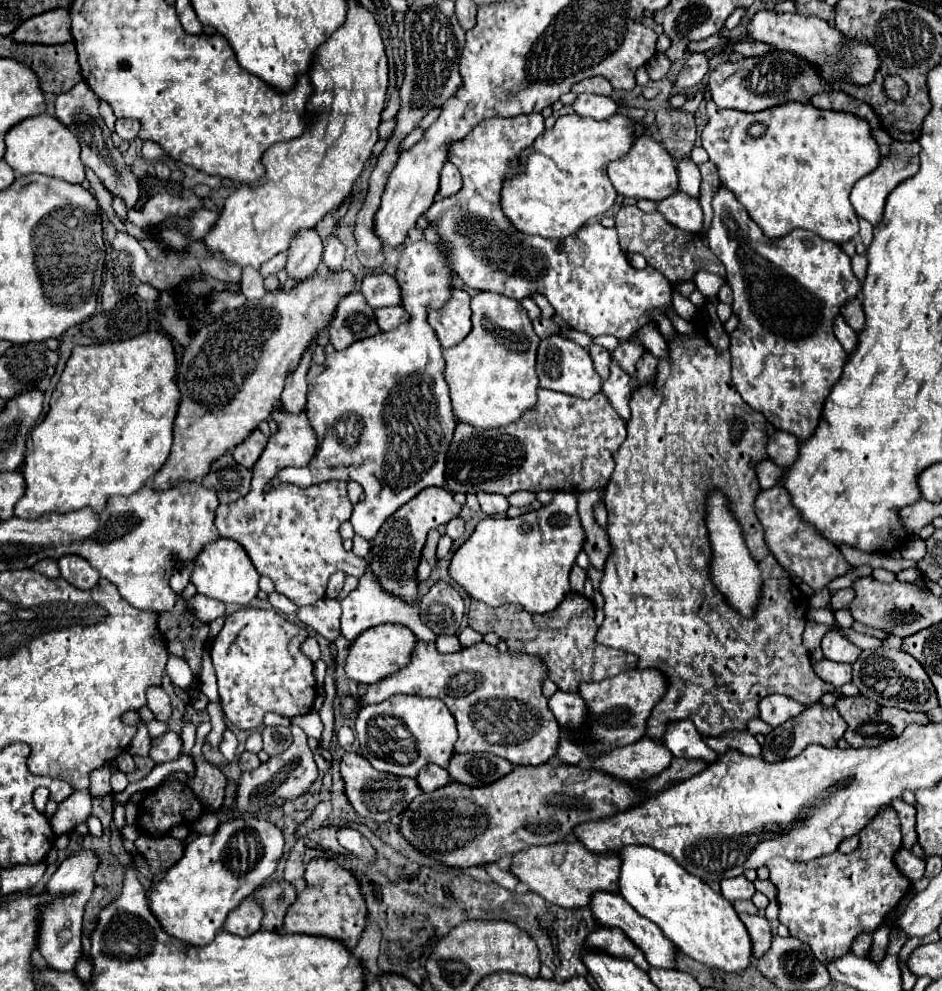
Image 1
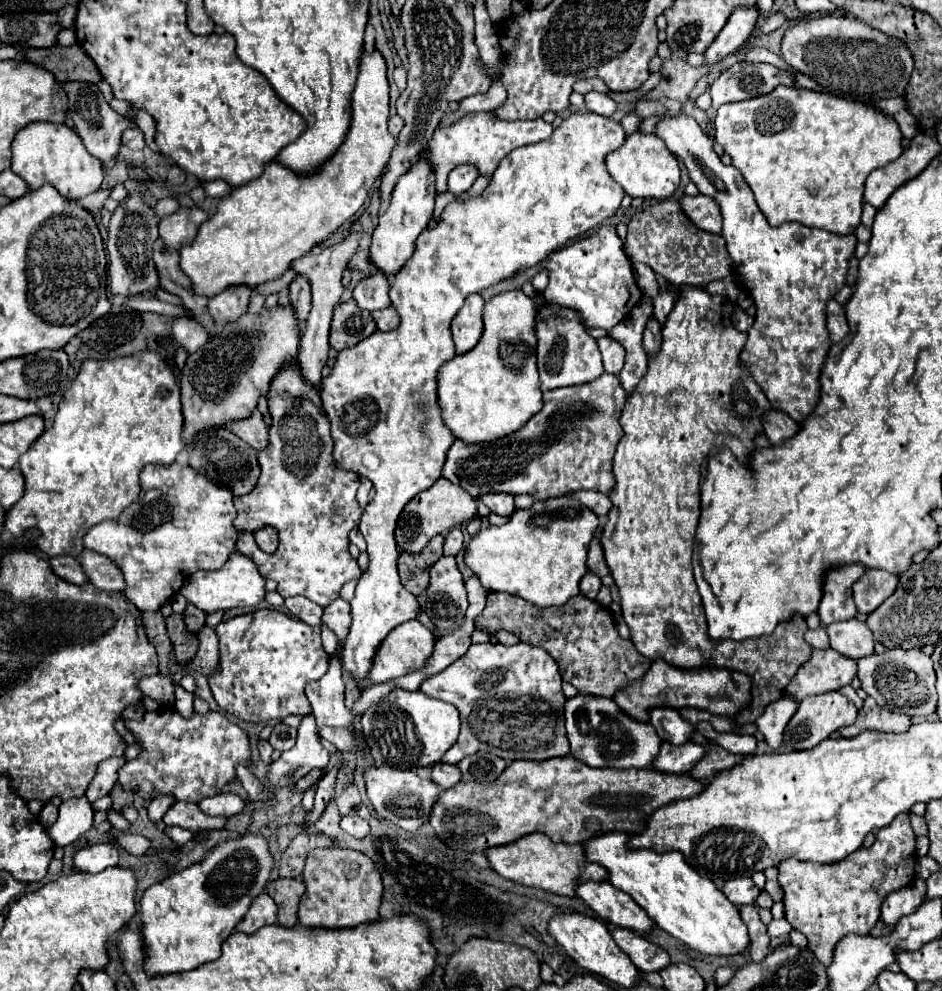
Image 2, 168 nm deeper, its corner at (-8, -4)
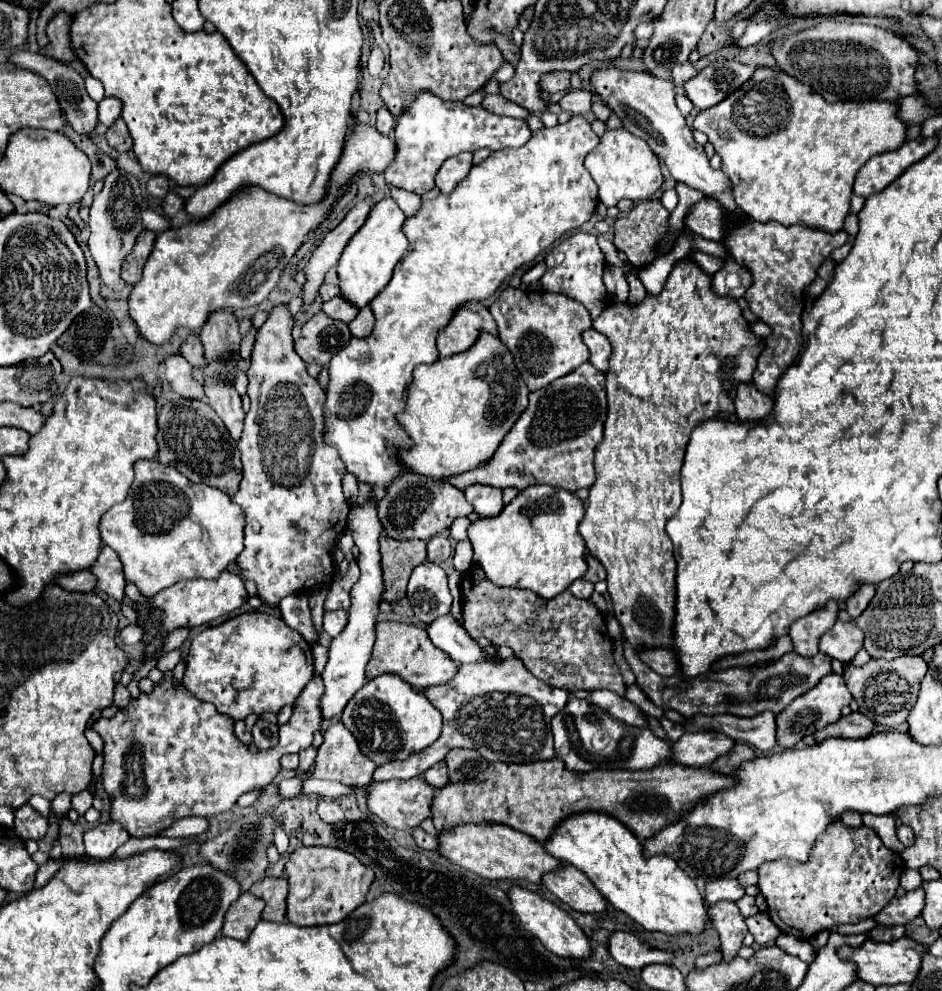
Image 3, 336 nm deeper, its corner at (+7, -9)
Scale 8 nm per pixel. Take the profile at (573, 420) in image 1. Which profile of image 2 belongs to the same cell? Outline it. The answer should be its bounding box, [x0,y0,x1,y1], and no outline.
[443,373,625,501]

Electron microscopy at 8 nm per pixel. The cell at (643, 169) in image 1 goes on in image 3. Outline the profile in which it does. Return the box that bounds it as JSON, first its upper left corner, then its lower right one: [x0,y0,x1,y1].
[584,128,662,206]

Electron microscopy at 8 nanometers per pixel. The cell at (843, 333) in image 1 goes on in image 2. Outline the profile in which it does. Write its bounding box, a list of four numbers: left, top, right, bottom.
[827,301,849,343]

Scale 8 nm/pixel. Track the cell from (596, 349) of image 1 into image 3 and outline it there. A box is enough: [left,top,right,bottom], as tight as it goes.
[582,328,612,372]

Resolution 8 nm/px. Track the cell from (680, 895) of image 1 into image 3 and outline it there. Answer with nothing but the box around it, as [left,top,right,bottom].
[544,814,710,934]

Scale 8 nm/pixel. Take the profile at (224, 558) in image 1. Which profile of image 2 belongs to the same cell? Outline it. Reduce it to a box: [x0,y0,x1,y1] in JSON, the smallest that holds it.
[179,553,265,613]

